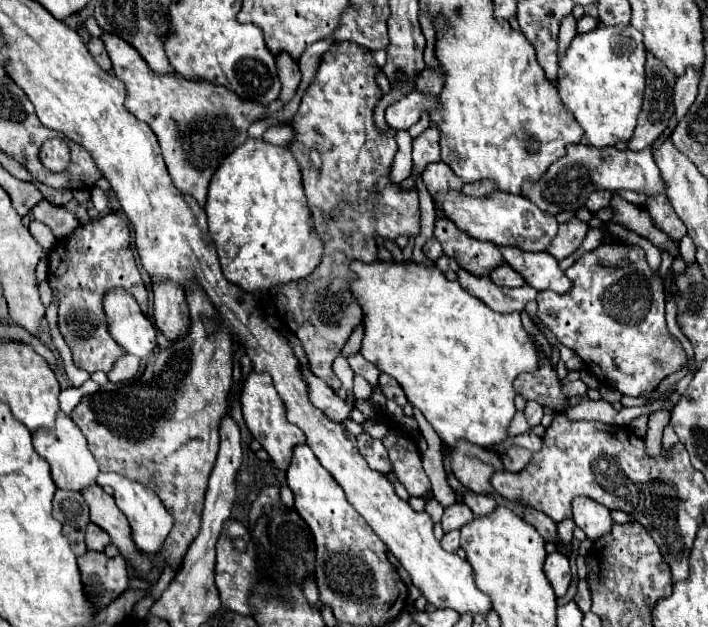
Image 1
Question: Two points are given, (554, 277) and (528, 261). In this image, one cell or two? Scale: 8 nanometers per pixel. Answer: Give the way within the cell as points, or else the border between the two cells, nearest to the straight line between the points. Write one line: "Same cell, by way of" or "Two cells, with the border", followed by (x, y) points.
Same cell, by way of (545, 275)

